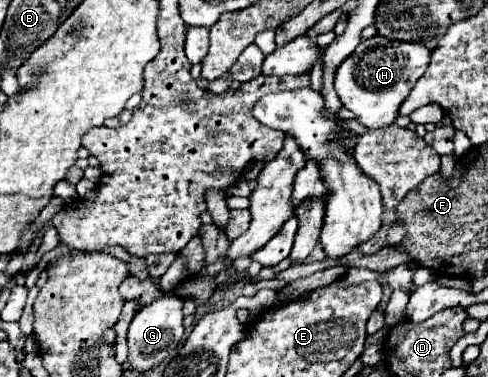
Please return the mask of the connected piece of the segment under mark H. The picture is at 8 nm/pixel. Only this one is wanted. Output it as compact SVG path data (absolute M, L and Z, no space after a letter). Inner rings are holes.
M382 35L366 39L358 45L358 51L350 55L336 71L336 91L346 109L360 117L368 129L392 125L398 117L398 107L412 91L414 83L424 75L430 65L432 49L420 43L392 41Z

